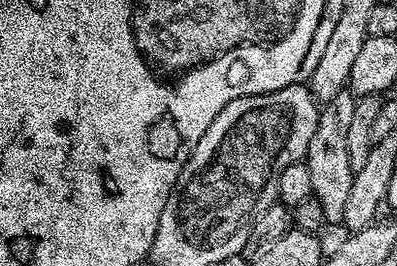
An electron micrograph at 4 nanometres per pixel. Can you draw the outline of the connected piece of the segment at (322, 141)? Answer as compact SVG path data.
M346 89L322 106L317 130L309 141L304 157L312 180L312 196L321 203L323 218L328 224L336 223L337 225L342 222L346 200L349 199L349 190L352 186L354 169L349 163L348 137L356 100L355 95Z

